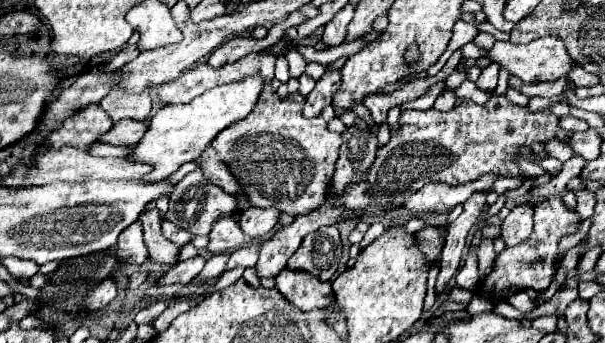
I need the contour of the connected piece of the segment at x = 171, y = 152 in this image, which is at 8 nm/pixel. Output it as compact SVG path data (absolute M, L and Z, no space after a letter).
M252 74L240 82L216 86L188 104L170 104L158 110L150 120L150 128L144 134L144 138L136 146L132 146L134 152L130 156L138 162L148 162L154 168L148 176L144 176L144 182L164 180L170 174L174 174L182 164L194 162L202 154L202 150L218 136L218 132L222 132L238 120L244 120L250 114L250 110L258 102L262 88L264 78L260 74Z

